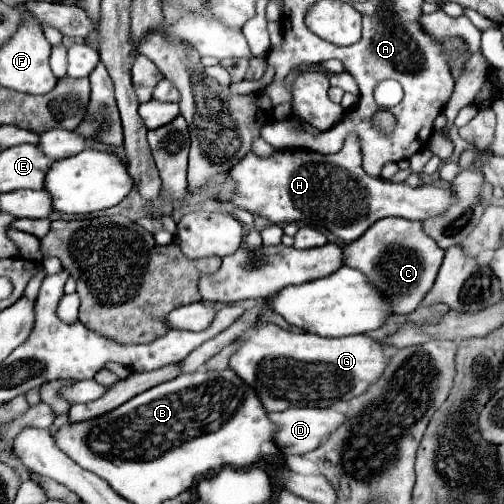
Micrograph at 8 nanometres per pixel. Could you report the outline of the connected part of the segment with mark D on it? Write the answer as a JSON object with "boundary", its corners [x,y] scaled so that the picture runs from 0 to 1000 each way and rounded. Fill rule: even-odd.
{"boundary":[[[575,810],[540,817],[536,833],[556,845],[548,881],[563,901],[607,901],[671,853],[687,829],[659,810]]]}

